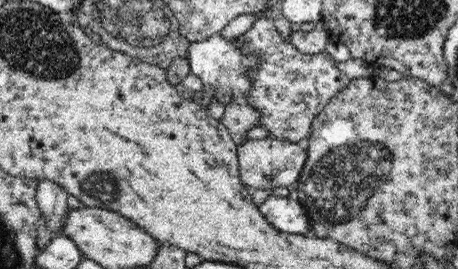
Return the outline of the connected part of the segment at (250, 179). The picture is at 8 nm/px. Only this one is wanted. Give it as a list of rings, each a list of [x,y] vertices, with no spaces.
[[[264,138],[262,140],[246,140],[237,145],[239,162],[239,179],[247,192],[256,190],[271,191],[268,196],[275,196],[275,188],[289,187],[297,182],[302,166],[306,162],[306,146],[288,140]]]

